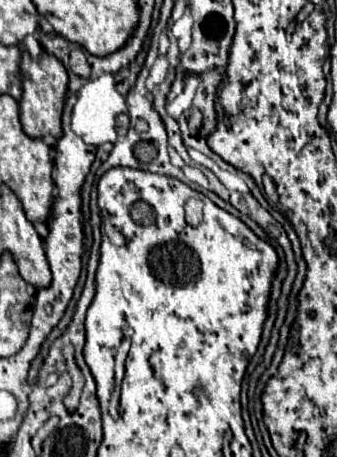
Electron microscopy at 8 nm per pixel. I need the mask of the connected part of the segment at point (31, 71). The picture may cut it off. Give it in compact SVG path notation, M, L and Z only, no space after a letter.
M23 53L21 75L23 75L23 97L21 97L19 105L21 105L23 131L33 139L41 139L45 135L59 139L63 135L61 115L63 115L67 85L69 85L67 69L63 67L63 63L59 59L55 59L49 53L43 53L43 57L39 61L33 61L29 55Z

